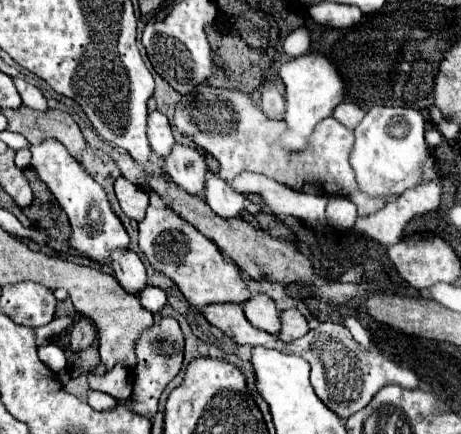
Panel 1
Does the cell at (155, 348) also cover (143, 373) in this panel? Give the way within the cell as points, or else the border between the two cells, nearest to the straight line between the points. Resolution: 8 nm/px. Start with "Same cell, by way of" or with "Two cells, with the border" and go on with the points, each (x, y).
Same cell, by way of (153, 361), (149, 374)

